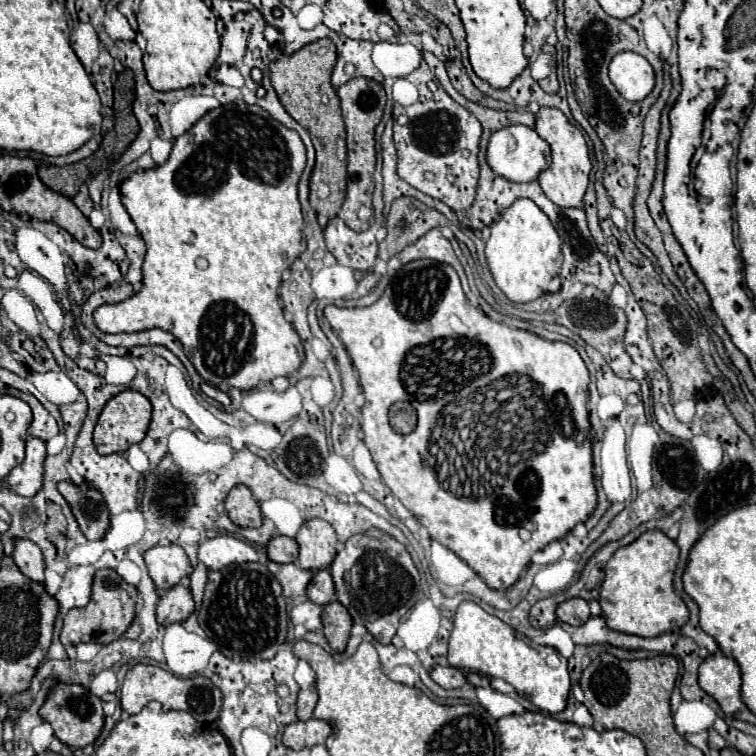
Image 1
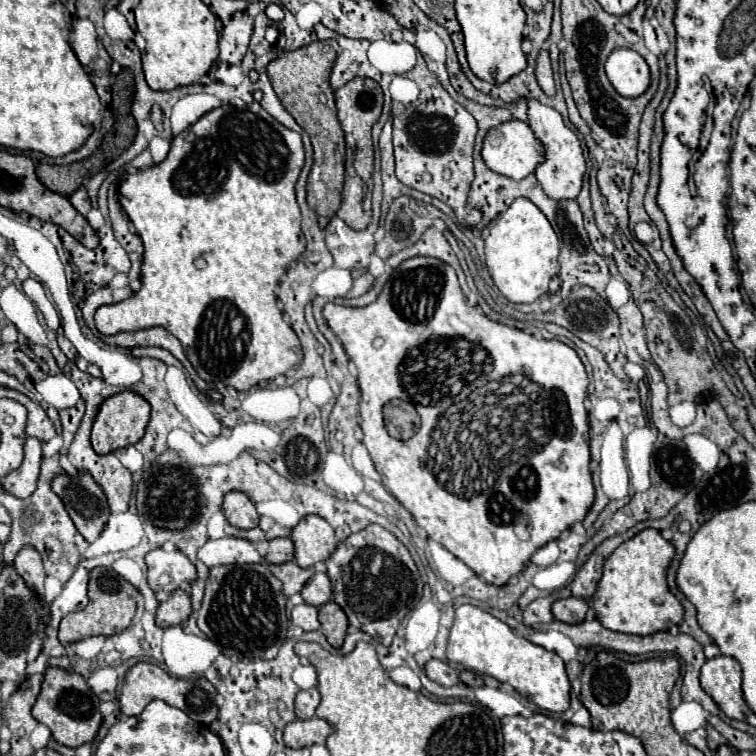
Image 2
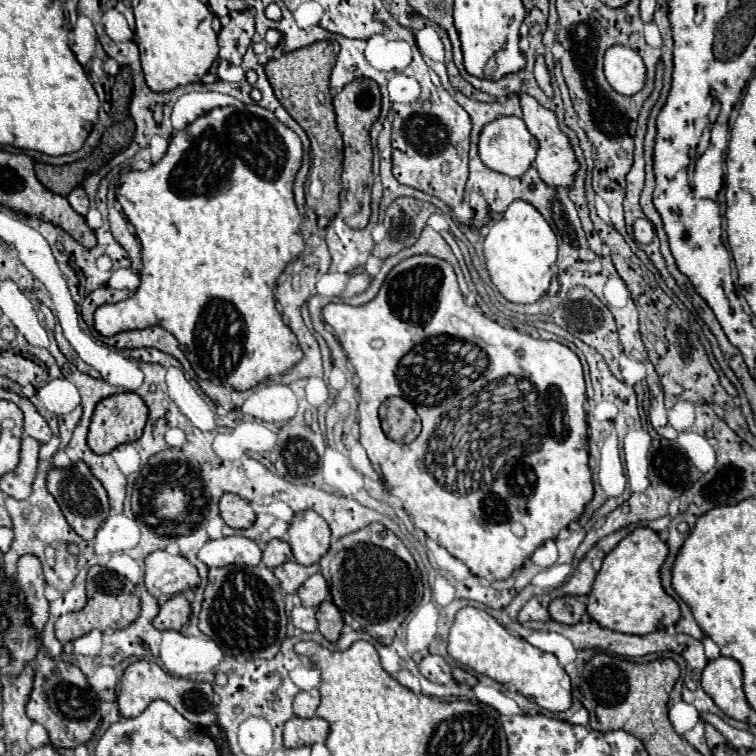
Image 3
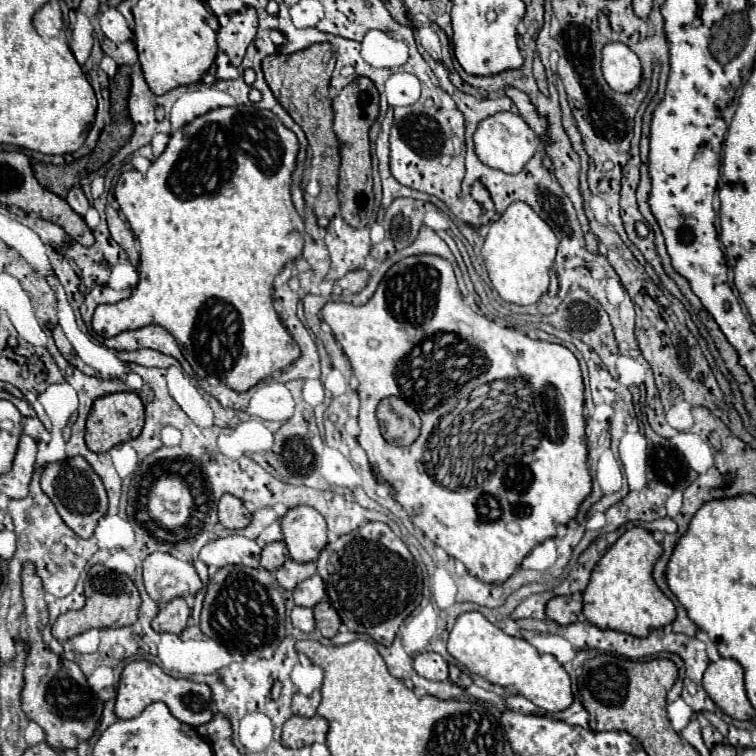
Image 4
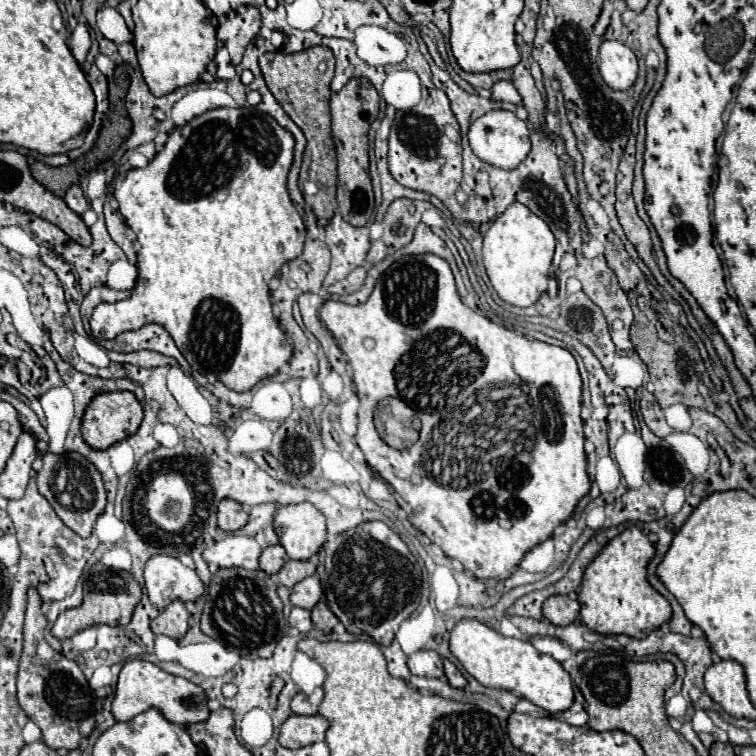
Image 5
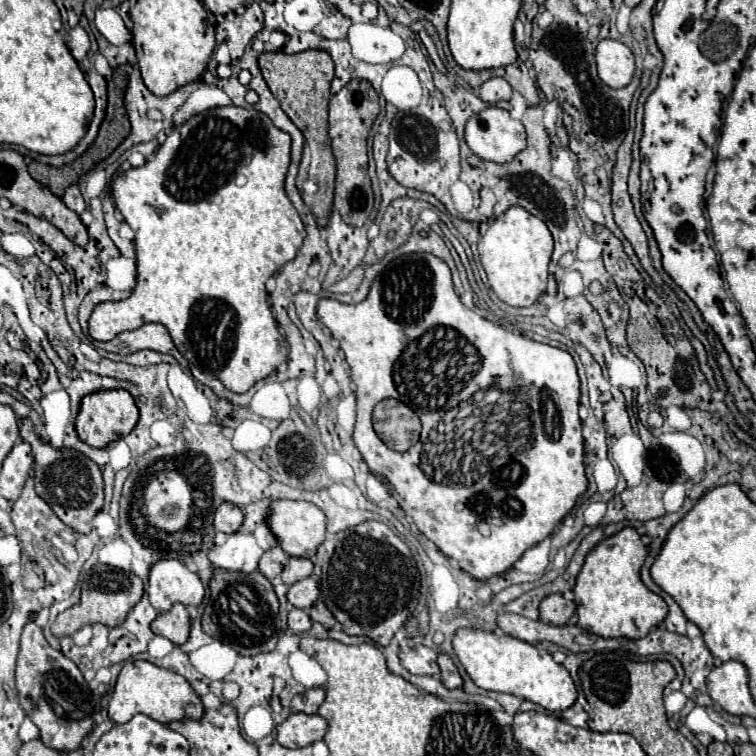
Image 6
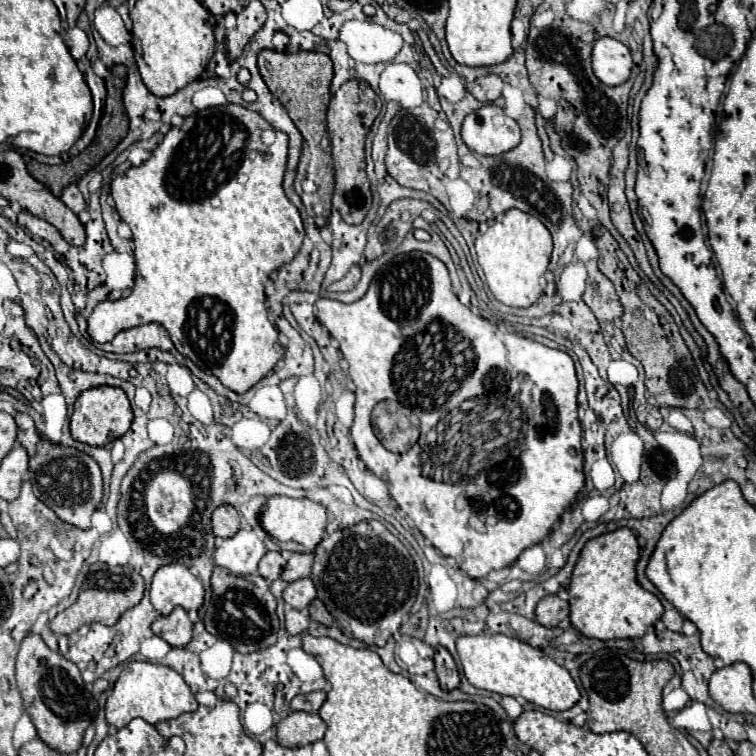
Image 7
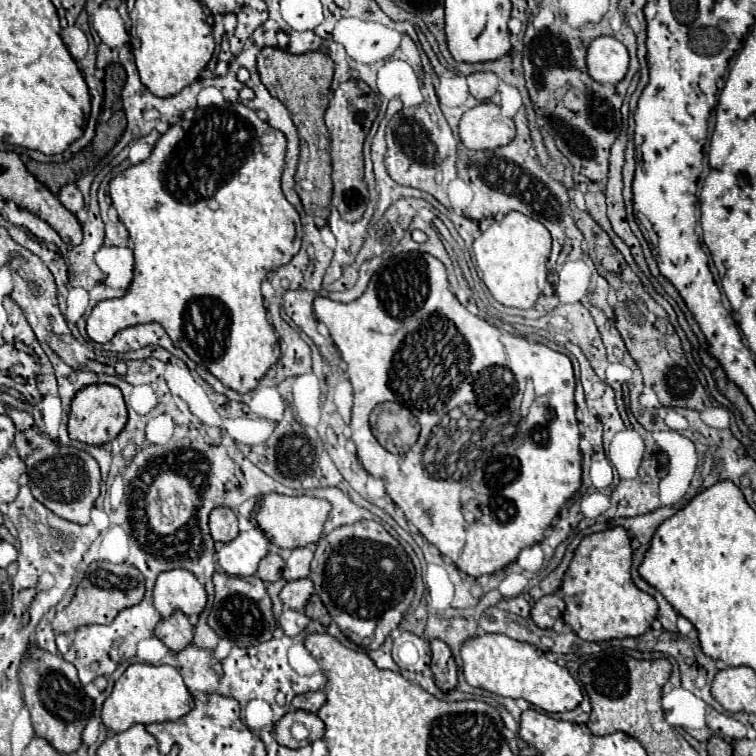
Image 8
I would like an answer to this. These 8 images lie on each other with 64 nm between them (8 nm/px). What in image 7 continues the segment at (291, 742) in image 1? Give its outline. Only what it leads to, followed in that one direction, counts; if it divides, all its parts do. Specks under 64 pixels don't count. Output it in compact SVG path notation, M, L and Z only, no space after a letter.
M290 712L284 720L276 724L278 744L286 748L298 748L324 738L326 722L318 714Z

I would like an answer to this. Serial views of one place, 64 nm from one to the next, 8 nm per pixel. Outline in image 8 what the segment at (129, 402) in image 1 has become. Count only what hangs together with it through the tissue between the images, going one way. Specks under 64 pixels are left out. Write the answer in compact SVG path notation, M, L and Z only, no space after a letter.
M92 384L76 392L68 414L68 432L72 440L102 446L118 436L126 420L128 420L128 412L126 412L122 392L112 384Z

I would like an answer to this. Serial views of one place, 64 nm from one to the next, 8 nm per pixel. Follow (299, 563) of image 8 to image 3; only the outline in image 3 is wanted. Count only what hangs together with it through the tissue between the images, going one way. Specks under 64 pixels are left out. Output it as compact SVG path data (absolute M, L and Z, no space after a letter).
M288 560L288 562L284 562L282 566L274 568L274 576L280 580L282 590L288 592L288 594L296 592L296 588L298 588L306 578L310 578L310 576L316 574L316 572L318 572L318 564L302 566L302 564L292 562L292 560Z

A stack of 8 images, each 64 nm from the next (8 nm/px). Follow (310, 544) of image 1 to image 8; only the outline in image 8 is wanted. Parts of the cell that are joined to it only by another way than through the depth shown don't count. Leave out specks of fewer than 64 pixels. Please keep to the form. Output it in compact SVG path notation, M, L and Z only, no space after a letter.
M266 494L262 496L254 510L252 510L252 522L264 532L264 536L280 546L280 548L300 548L306 546L322 536L322 528L326 522L326 516L330 512L330 502L322 498L312 496L284 496L284 494Z

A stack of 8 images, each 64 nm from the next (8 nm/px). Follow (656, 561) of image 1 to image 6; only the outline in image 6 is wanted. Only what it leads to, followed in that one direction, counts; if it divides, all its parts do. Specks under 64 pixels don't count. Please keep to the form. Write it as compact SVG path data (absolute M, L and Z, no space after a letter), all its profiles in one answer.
M624 528L600 540L588 554L576 576L574 604L578 626L600 638L644 638L650 628L660 624L666 614L666 602L650 592L640 580L640 566L648 550L634 528Z

